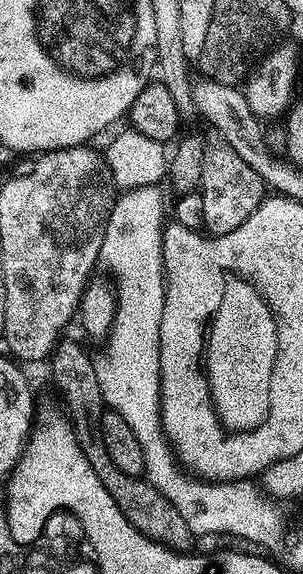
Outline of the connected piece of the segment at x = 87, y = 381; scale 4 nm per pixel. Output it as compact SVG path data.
M64 339L50 357L51 372L55 375L55 382L63 391L63 398L67 402L66 415L69 417L74 429L77 442L81 446L81 454L89 458L89 466L101 478L101 486L109 490L113 502L129 518L129 522L141 534L145 534L153 542L164 544L166 548L172 548L174 552L190 553L197 538L189 530L189 525L181 519L181 513L173 507L169 498L164 498L158 490L146 478L130 476L125 470L117 470L113 458L109 458L109 450L105 450L105 438L101 438L101 418L105 411L101 386L97 382L95 373L95 360L87 357L87 352L79 344Z

